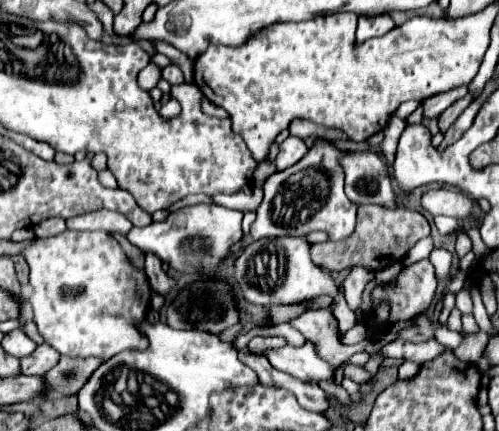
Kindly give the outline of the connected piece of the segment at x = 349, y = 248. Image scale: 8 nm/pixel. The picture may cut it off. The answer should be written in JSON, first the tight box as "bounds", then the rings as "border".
{"bounds":[310,204,431,270],"border":[[[368,204],[358,206],[358,222],[356,230],[350,238],[344,242],[320,242],[310,246],[310,256],[312,262],[324,270],[350,270],[354,266],[362,266],[368,270],[382,270],[384,266],[390,266],[392,262],[404,260],[402,256],[408,254],[408,250],[420,240],[430,235],[431,228],[427,219],[420,214],[404,206],[399,206],[395,210]]]}

